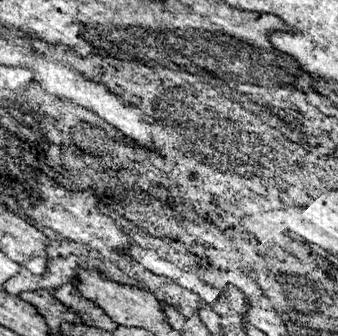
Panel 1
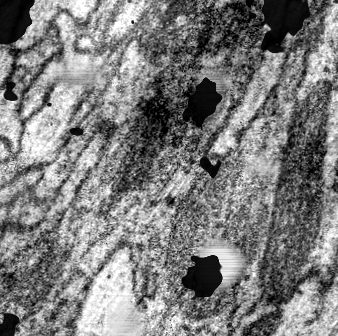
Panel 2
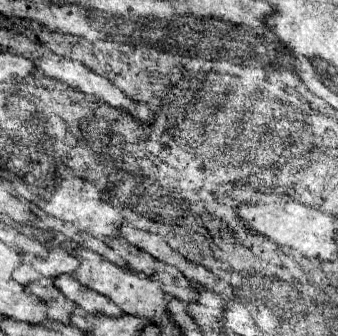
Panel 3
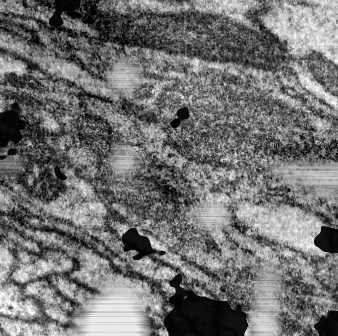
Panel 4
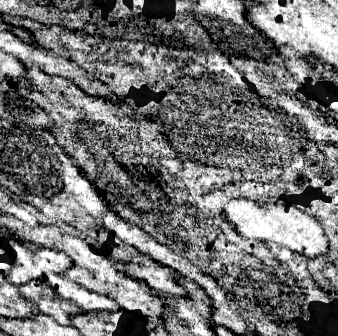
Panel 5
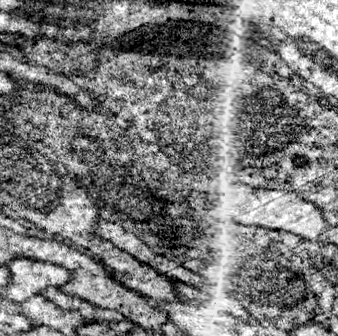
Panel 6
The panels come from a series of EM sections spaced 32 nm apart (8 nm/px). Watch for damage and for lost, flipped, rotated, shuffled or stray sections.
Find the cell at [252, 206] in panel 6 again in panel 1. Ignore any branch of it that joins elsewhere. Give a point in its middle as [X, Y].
[324, 217]

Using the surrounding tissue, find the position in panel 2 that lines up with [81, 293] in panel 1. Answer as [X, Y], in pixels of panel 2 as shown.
[55, 89]

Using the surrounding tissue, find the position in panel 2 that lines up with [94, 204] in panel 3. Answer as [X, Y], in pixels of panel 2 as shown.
[134, 93]

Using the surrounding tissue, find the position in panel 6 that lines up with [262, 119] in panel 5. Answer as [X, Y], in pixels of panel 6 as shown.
[260, 105]

